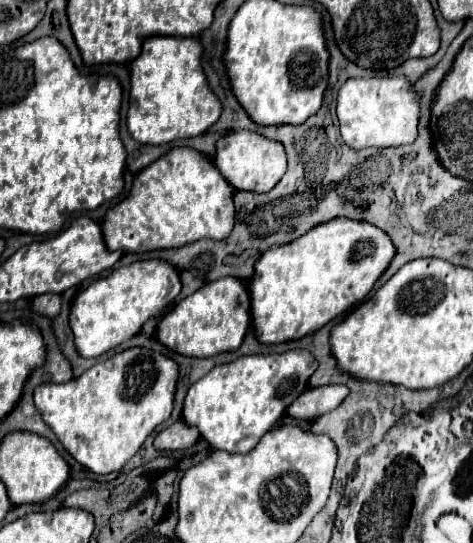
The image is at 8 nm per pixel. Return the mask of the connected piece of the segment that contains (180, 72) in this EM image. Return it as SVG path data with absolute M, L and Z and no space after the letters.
M145 38L141 54L131 62L131 94L127 128L141 144L167 144L177 138L203 134L219 120L221 102L211 92L201 68L203 48L195 38Z

